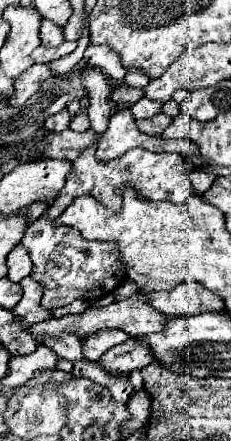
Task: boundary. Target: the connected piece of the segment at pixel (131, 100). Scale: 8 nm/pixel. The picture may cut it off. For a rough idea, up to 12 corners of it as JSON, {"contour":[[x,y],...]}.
{"contour":[[122,84],[110,94],[116,102],[136,104],[144,94],[140,88]]}

